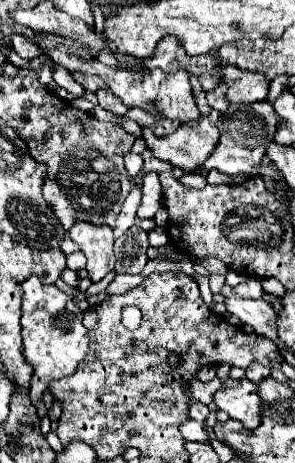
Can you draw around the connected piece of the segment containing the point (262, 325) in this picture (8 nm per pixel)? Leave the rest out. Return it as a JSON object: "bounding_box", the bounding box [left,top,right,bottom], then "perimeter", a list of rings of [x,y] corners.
{"bounding_box":[222,285,278,339],"perimeter":[[[224,285],[222,289],[222,295],[226,297],[226,309],[228,313],[236,315],[242,323],[250,325],[258,335],[264,335],[268,339],[276,339],[272,337],[272,333],[278,333],[278,327],[276,327],[276,311],[272,309],[272,305],[264,299],[242,299],[242,297],[236,297],[232,293],[232,287]]]}

